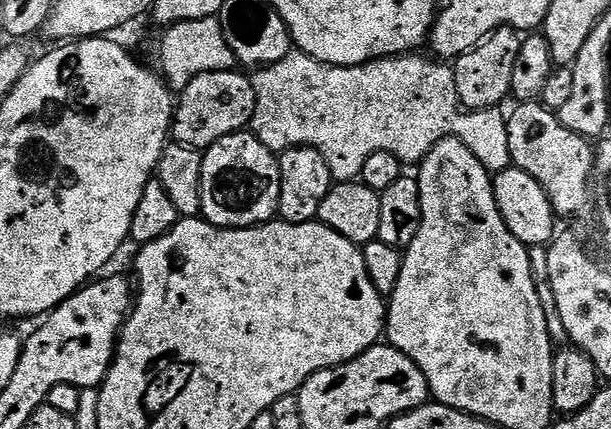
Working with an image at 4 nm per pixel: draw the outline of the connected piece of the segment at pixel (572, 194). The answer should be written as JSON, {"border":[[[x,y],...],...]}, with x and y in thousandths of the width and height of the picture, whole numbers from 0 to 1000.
{"border":[[[853,240],[845,249],[848,254],[830,273],[838,382],[884,427],[902,464],[905,494],[920,508],[938,506],[962,478],[966,485],[972,340],[941,305],[921,296],[907,256],[884,240]]]}

